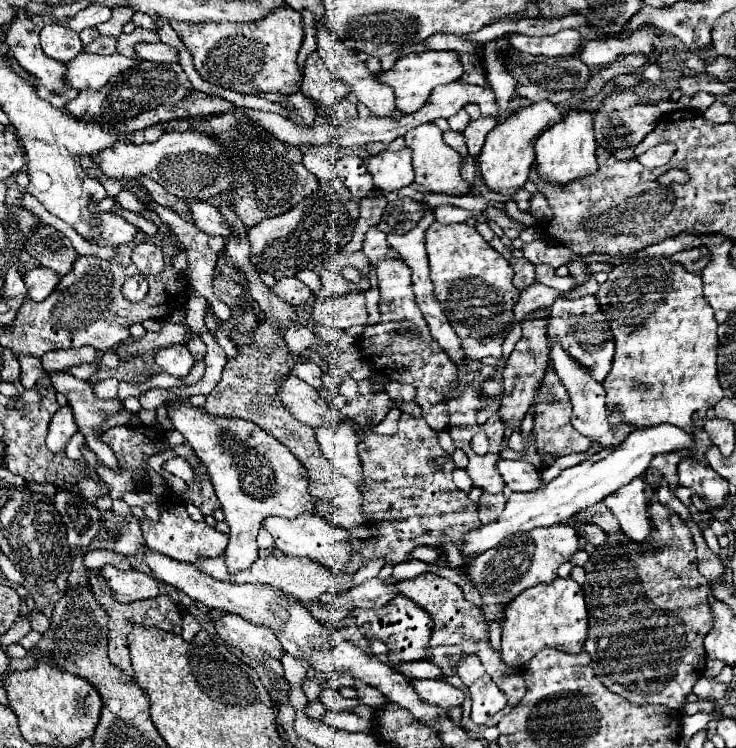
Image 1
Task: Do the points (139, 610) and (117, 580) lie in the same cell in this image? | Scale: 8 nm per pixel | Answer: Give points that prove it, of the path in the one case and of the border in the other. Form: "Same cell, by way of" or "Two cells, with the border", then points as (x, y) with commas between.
Two cells, with the border (101, 570), (101, 575), (105, 578), (106, 584), (110, 587), (114, 596), (123, 603), (130, 603), (131, 601), (141, 599), (152, 599), (160, 595)

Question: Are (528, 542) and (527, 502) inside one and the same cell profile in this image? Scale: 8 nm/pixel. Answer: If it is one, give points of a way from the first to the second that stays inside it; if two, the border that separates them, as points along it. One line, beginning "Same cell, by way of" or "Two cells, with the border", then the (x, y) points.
Two cells, with the border (501, 544), (501, 541), (504, 541), (505, 537), (509, 535), (518, 532), (526, 533), (536, 528), (549, 528), (551, 525), (556, 524)

